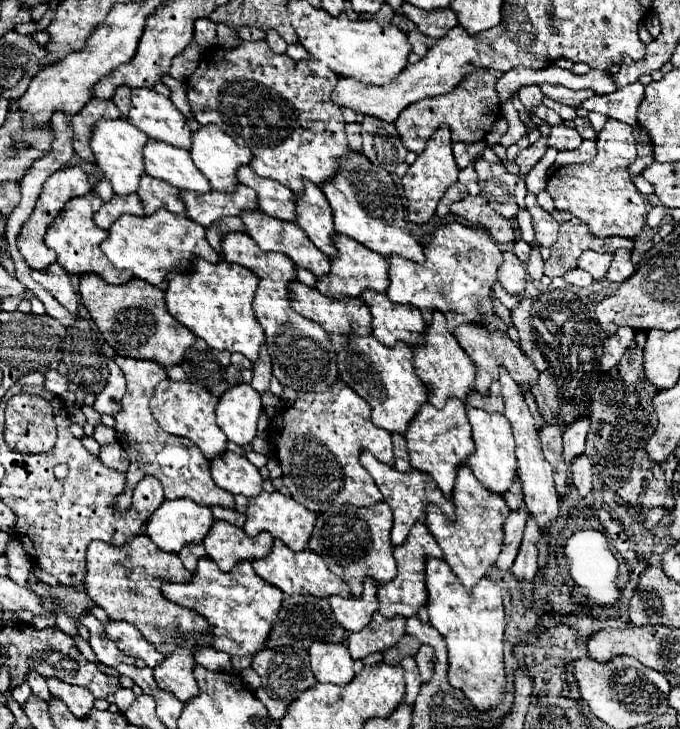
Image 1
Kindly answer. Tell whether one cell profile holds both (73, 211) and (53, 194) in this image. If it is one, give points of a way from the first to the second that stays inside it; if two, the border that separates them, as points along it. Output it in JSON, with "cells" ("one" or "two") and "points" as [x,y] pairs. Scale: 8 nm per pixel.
{"cells":"two","points":[[57,263],[57,254],[51,248],[48,248],[44,242],[48,228],[59,217],[64,206],[72,198],[86,196],[86,194],[93,191]]}

